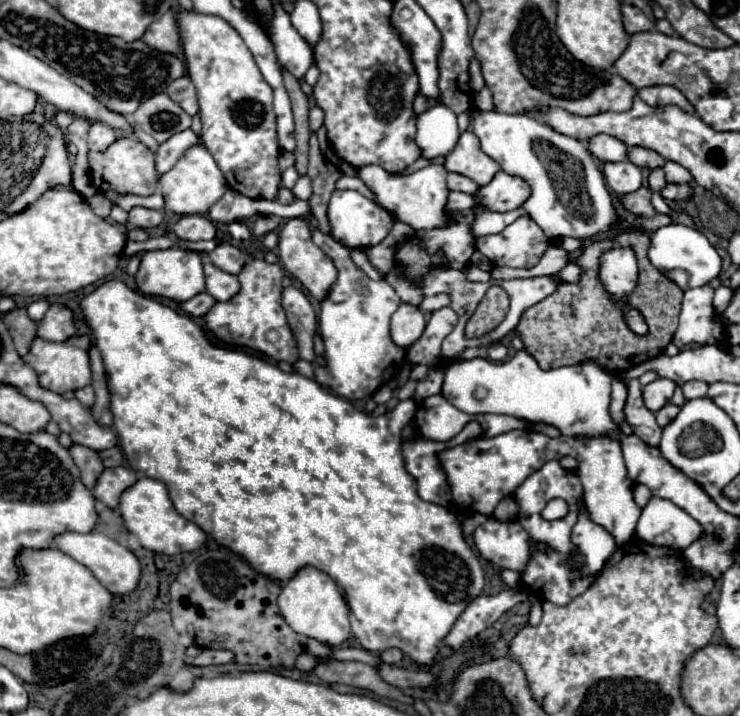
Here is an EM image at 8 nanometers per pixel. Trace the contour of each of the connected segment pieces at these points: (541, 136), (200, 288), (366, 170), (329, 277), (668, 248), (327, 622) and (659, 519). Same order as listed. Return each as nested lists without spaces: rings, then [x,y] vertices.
[[[475,111],[471,127],[481,141],[481,149],[495,159],[503,171],[523,177],[533,189],[525,205],[515,211],[507,211],[503,215],[483,215],[483,211],[475,211],[475,221],[471,225],[473,237],[495,235],[519,219],[519,215],[531,215],[531,219],[535,219],[549,239],[567,235],[585,239],[611,229],[611,195],[605,187],[603,173],[595,165],[595,157],[581,141],[553,131],[535,117],[521,121],[519,115],[499,111]]]
[[[171,247],[165,251],[149,251],[141,259],[141,267],[135,275],[135,281],[143,295],[157,295],[157,297],[183,303],[205,291],[201,255],[197,251],[181,249],[181,247]]]
[[[367,165],[357,171],[357,177],[375,193],[375,203],[389,211],[395,221],[407,223],[415,231],[449,227],[455,223],[455,213],[447,209],[447,171],[443,165],[429,165],[411,175],[393,175],[379,165]]]
[[[301,217],[289,219],[279,233],[279,261],[283,263],[285,271],[299,279],[317,301],[323,299],[323,295],[331,291],[331,283],[335,283],[335,265],[331,263],[331,259],[327,259],[327,255],[323,255],[323,251],[319,251],[319,247],[315,247],[315,243],[311,241],[309,223]]]
[[[671,223],[665,227],[659,227],[653,235],[651,247],[649,247],[649,259],[659,271],[671,271],[671,269],[683,269],[689,273],[689,285],[687,287],[703,287],[715,277],[721,275],[723,269],[723,259],[715,251],[715,247],[707,241],[707,237],[691,227]]]
[[[315,567],[299,569],[281,589],[279,609],[287,625],[301,635],[313,637],[329,647],[339,647],[351,633],[349,629],[349,607],[343,595],[337,591],[335,581]]]
[[[653,497],[643,507],[635,533],[645,543],[673,547],[679,551],[705,535],[703,525],[679,509],[675,503]]]

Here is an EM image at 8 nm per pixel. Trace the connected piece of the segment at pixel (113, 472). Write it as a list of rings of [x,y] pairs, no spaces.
[[[127,467],[105,469],[93,489],[93,497],[103,501],[109,509],[117,509],[119,495],[123,495],[123,491],[127,487],[133,487],[135,483],[137,483],[137,473],[133,469]]]

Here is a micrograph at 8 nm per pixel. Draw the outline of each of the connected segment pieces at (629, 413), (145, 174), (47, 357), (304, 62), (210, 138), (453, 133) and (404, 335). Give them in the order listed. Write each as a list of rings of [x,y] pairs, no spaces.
[[[637,379],[627,381],[627,387],[629,387],[629,397],[625,405],[627,423],[633,427],[633,433],[639,439],[643,439],[643,443],[651,447],[659,447],[661,427],[655,421],[655,413],[651,413],[643,403],[643,391],[641,391],[639,381]]]
[[[123,137],[117,139],[103,153],[89,153],[89,167],[93,185],[97,191],[113,189],[117,193],[133,193],[133,195],[153,195],[157,191],[157,173],[155,173],[155,155],[137,139]]]
[[[75,335],[63,343],[51,343],[51,341],[37,337],[31,345],[31,351],[23,357],[23,361],[37,371],[43,387],[61,395],[65,391],[75,391],[75,389],[81,389],[91,383],[91,369],[89,369],[89,355],[87,355],[89,345],[91,345],[91,341],[87,335],[83,335],[83,337]]]
[[[275,3],[275,19],[271,19],[269,41],[273,43],[279,67],[301,81],[305,71],[313,65],[313,51],[307,41],[293,29],[289,15],[279,3]]]
[[[181,11],[177,15],[177,25],[181,31],[181,45],[187,63],[187,75],[197,89],[199,99],[199,115],[203,121],[203,143],[209,153],[215,157],[219,169],[223,171],[231,189],[251,197],[251,199],[277,199],[281,189],[281,173],[279,173],[279,143],[277,143],[277,127],[273,113],[273,91],[263,79],[253,55],[247,51],[247,45],[239,37],[239,33],[217,15],[203,15],[197,11]]]
[[[437,105],[417,117],[417,145],[423,151],[423,157],[449,155],[459,141],[457,115],[445,107]]]
[[[401,303],[399,309],[391,317],[391,339],[395,345],[407,349],[415,343],[425,329],[425,317],[419,307]]]

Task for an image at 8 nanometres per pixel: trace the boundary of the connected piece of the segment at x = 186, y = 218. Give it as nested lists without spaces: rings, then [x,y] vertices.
[[[183,215],[175,227],[175,235],[185,241],[203,241],[203,239],[213,239],[217,233],[215,223],[205,217],[205,215]]]

